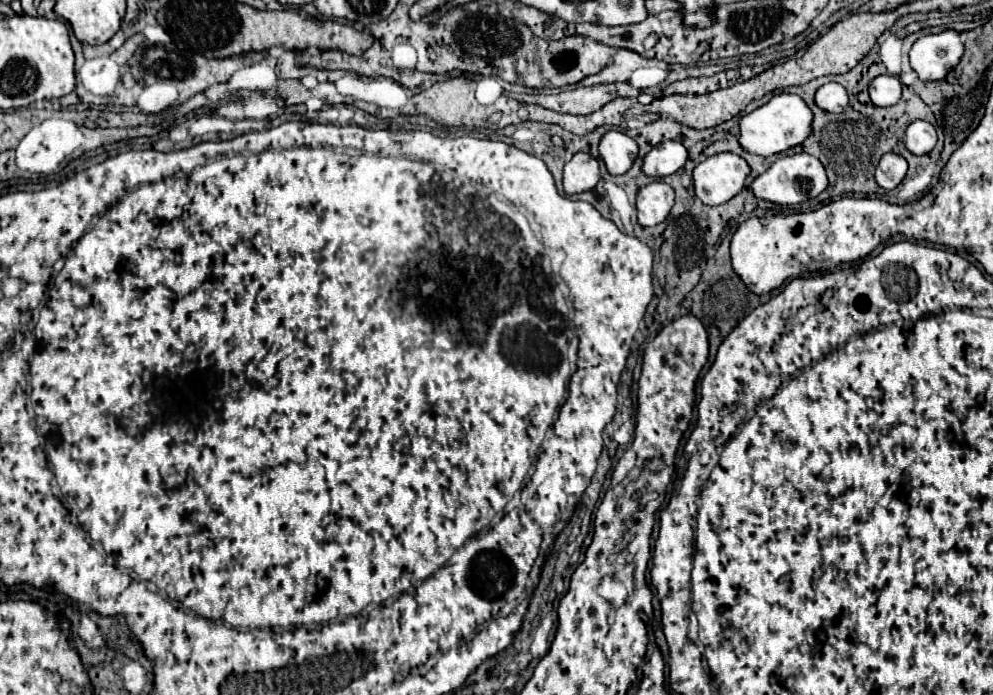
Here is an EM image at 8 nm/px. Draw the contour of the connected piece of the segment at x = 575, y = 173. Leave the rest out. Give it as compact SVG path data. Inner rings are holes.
M577 153L571 161L565 163L563 187L567 195L577 195L591 191L599 183L599 163L587 153Z

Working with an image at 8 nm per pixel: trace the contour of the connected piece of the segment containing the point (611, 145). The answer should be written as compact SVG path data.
M615 129L607 131L599 141L599 155L605 161L607 171L611 175L625 173L633 165L637 151L639 151L637 143L625 133L615 131Z

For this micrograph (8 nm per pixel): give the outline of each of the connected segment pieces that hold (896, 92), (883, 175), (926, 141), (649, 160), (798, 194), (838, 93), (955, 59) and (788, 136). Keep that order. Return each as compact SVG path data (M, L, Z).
M879 75L869 85L869 97L875 107L891 107L901 99L901 83L893 75Z
M887 153L881 157L875 169L875 181L883 189L895 189L907 173L907 161L897 153Z
M913 121L905 131L905 147L913 155L927 155L937 143L937 131L929 121Z
M679 141L655 145L643 159L643 173L649 177L667 177L677 173L687 161L687 149Z
M797 153L797 155L787 155L787 157L777 159L765 173L761 173L751 183L751 189L757 199L765 199L779 205L803 203L807 199L817 197L825 187L827 187L827 175L823 171L823 165L819 163L819 159L807 153Z
M825 83L823 87L817 89L815 93L815 103L817 107L821 107L823 111L829 113L841 113L849 99L847 99L847 91L839 85L839 83Z
M943 31L935 35L919 37L911 51L911 67L921 81L943 79L961 59L963 43L957 31Z
M779 93L779 95L771 97L765 105L757 107L755 111L751 111L739 119L739 133L741 133L739 143L749 153L769 157L769 155L781 153L789 147L803 143L807 139L807 135L811 133L811 119L813 119L813 115L799 95Z

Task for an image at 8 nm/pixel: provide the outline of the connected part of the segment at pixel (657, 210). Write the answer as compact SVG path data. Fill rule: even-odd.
M653 181L637 193L637 219L643 227L659 225L667 219L673 207L675 191L663 181Z

